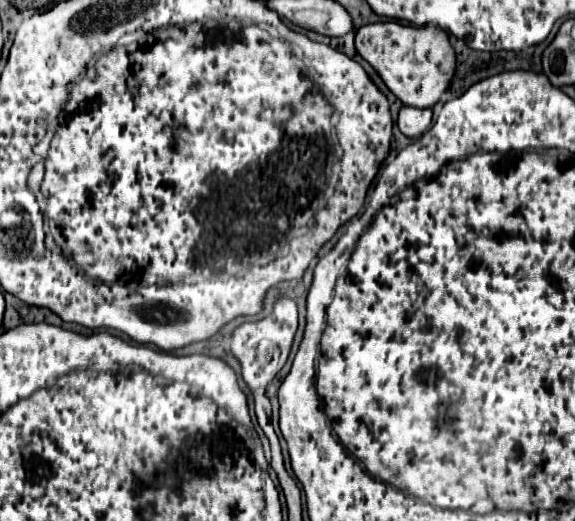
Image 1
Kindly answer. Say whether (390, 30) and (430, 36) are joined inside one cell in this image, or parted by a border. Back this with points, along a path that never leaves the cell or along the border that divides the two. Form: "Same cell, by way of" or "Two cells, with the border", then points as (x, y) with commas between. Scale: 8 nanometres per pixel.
Same cell, by way of (410, 32)

